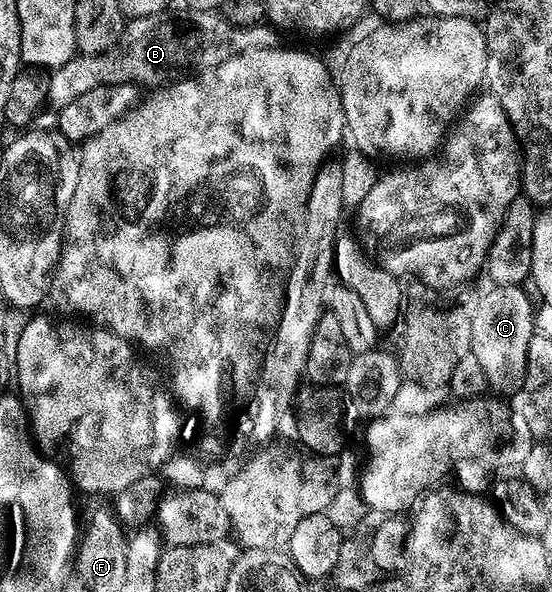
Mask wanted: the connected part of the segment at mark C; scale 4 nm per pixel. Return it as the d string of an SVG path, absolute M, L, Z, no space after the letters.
M497 285L480 297L480 302L470 309L470 339L474 359L486 371L488 389L496 393L515 394L521 388L526 367L526 347L534 332L534 301L519 285Z

